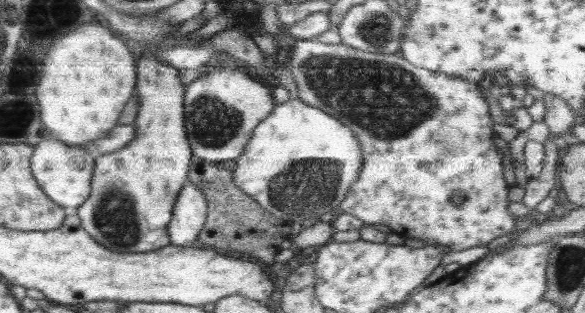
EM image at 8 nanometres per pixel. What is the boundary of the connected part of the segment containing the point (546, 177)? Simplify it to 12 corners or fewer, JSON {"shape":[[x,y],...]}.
{"shape":[[550,136],[538,177],[528,181],[521,200],[535,208],[554,188],[560,154]]}

